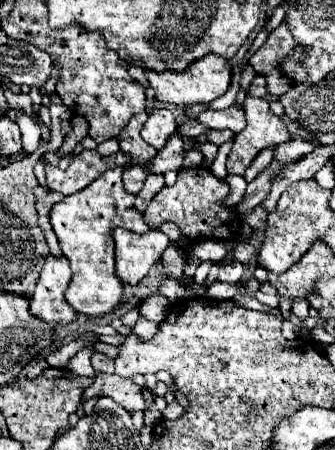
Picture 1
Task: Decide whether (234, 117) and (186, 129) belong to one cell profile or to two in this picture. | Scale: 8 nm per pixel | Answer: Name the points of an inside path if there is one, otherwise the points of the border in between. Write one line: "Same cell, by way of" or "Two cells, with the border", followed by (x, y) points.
Two cells, with the border (197, 119), (200, 122), (202, 122), (202, 124), (205, 124), (208, 128), (211, 129)

